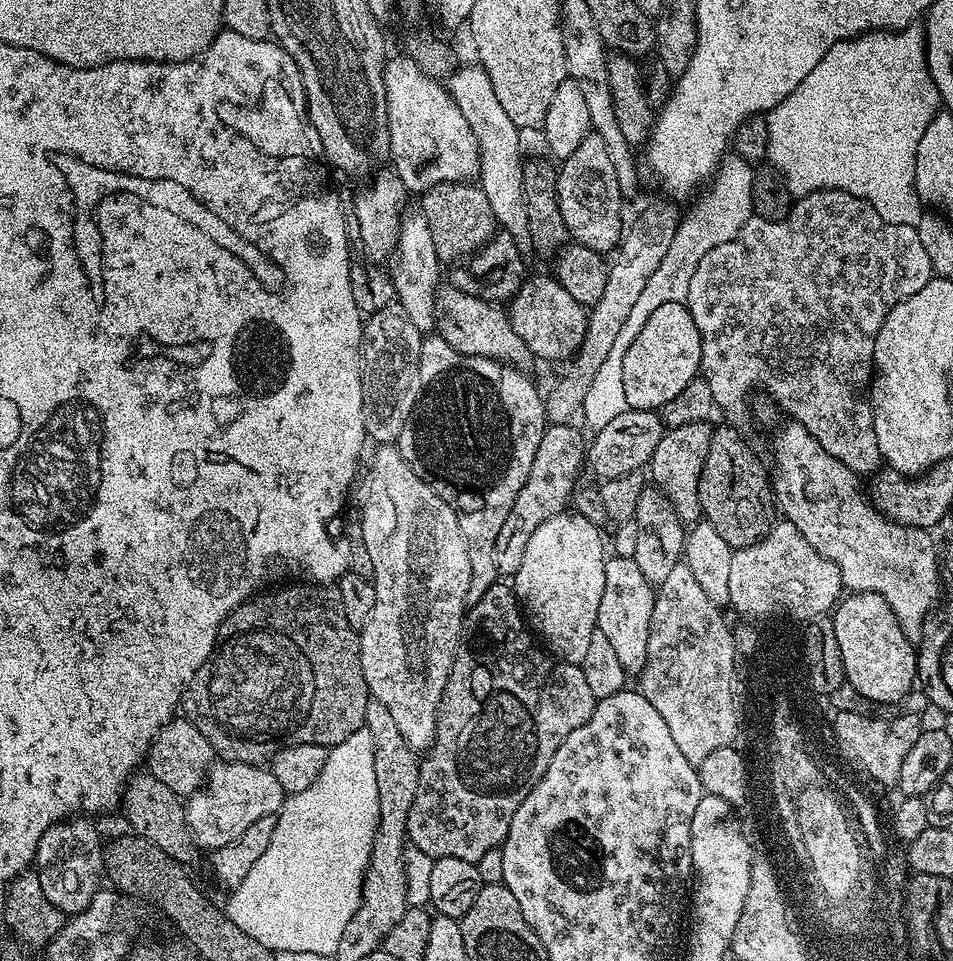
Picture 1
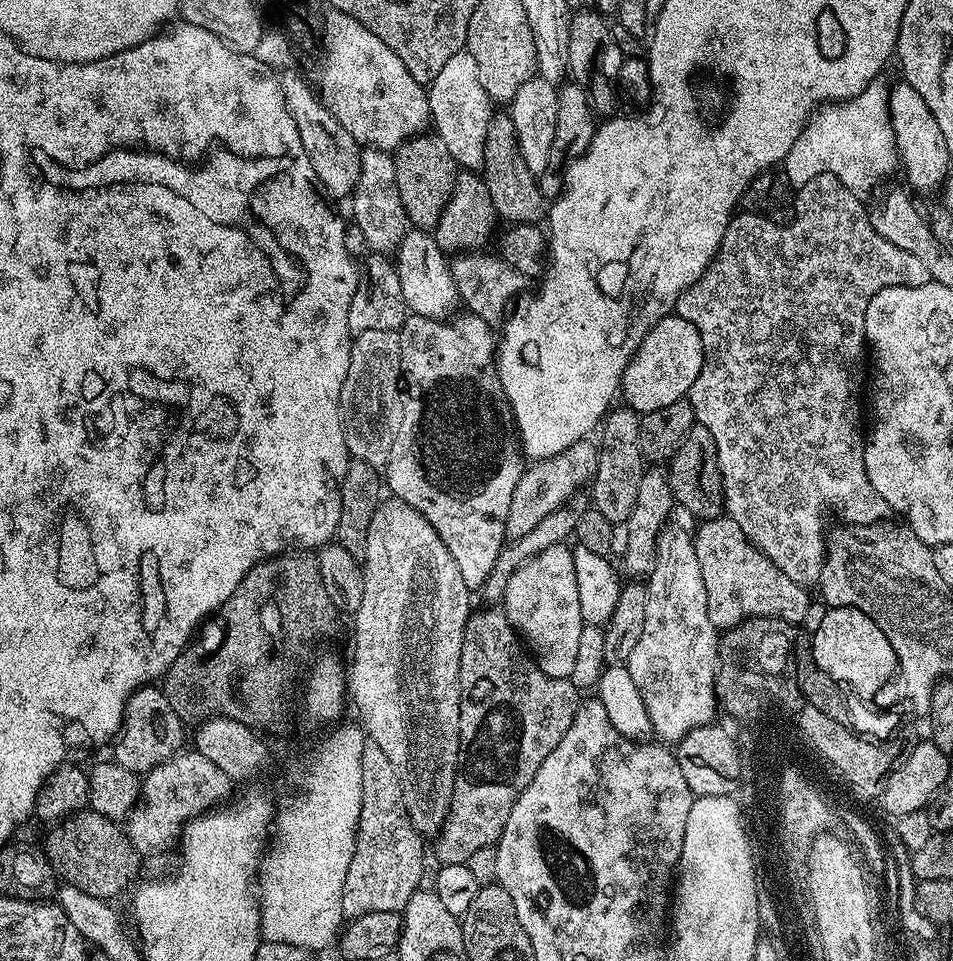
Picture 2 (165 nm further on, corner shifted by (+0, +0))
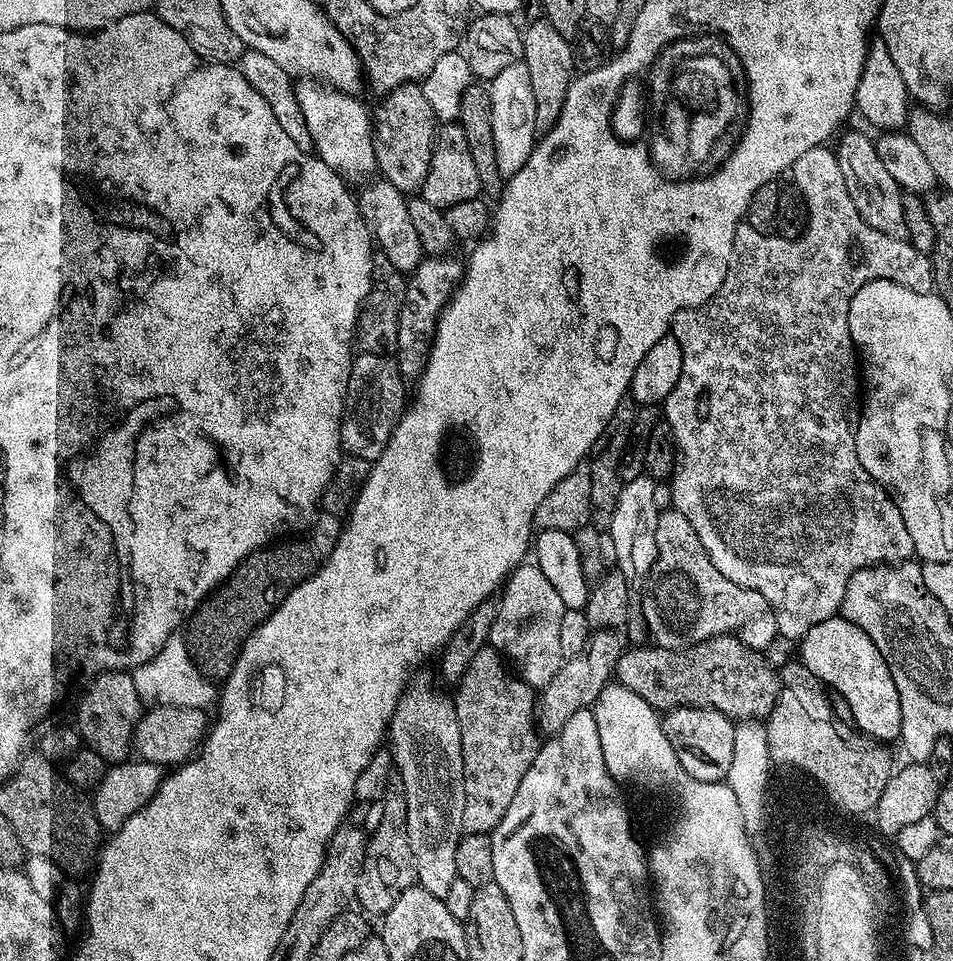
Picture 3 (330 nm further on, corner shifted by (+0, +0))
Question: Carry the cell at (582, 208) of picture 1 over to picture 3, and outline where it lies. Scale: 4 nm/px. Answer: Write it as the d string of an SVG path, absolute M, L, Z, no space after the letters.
M537 18L527 29L523 29L524 55L522 63L530 70L530 87L534 90L534 122L537 133L548 132L558 122L558 114L562 114L562 106L566 102L566 94L570 90L577 71L576 58L572 55L573 41L569 37L558 34L548 21Z

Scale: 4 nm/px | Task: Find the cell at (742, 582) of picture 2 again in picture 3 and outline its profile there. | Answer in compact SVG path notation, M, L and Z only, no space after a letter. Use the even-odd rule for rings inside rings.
M661 511L656 538L657 558L650 571L652 589L644 600L642 613L647 635L656 639L655 647L689 648L703 640L734 634L747 648L764 650L772 639L777 639L776 619L766 598L718 574L710 554L706 554L698 534L694 534L694 526L680 512ZM664 620L680 636L664 636Z

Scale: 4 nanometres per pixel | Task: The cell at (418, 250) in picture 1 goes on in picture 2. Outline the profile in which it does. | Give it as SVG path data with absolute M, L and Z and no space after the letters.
M365 147L360 153L360 177L350 197L352 216L364 235L371 251L385 254L395 253L402 238L410 231L408 215L398 198L396 181L396 162L392 152L383 152L380 148Z

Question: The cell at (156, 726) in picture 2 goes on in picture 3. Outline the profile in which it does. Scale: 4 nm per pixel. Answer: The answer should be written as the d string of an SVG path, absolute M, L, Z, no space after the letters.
M131 671L101 672L89 680L88 689L76 704L74 727L81 741L109 765L125 763L133 751L132 735L142 715L142 701L138 690L134 690Z

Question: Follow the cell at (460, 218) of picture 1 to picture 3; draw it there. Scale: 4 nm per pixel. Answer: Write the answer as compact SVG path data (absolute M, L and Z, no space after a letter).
M419 83L403 84L393 92L383 93L380 105L374 108L376 167L379 175L405 194L419 193L430 170L430 158L436 141L438 121Z

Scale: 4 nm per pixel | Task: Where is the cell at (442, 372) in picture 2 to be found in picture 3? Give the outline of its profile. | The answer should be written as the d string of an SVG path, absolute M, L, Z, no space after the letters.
M455 255L425 256L420 265L410 273L404 286L404 301L398 318L398 342L394 359L400 365L400 375L412 382L424 370L428 350L432 347L432 335L442 310L448 305L464 274L464 264L455 260Z

